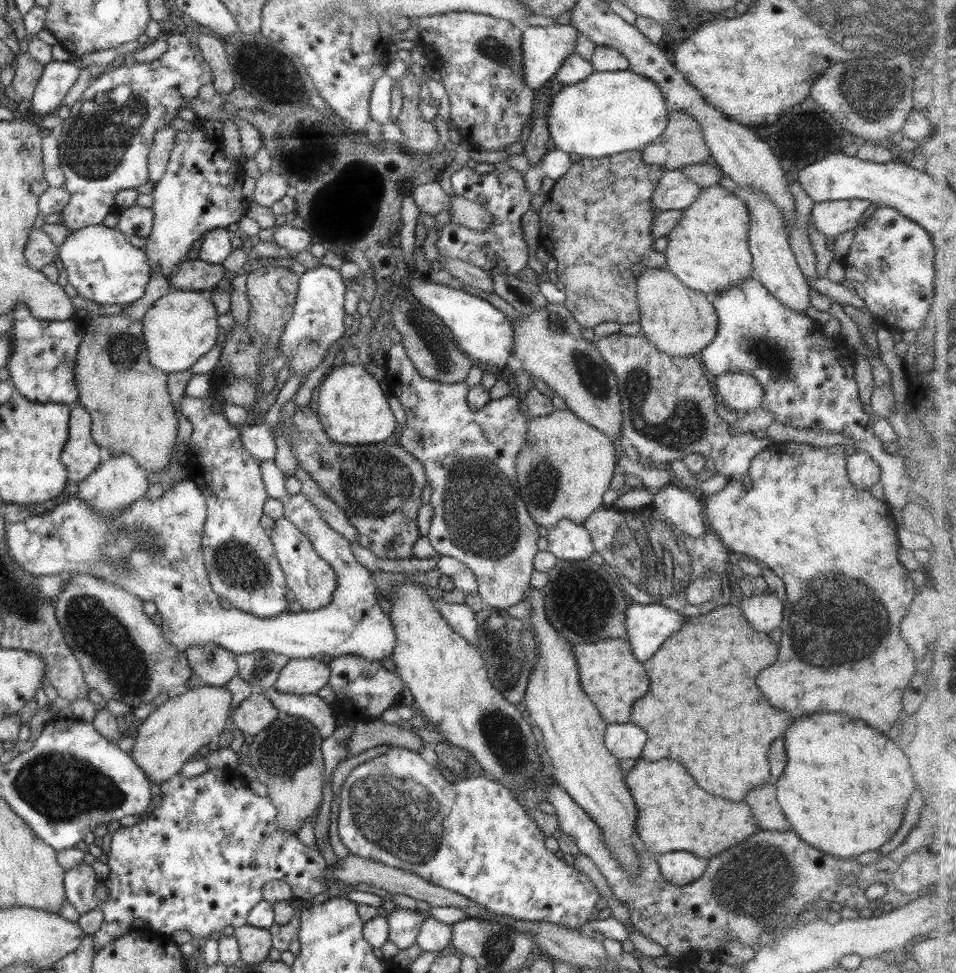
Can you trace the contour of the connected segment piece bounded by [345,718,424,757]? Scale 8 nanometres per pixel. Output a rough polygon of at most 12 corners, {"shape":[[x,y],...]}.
{"shape":[[378,718],[356,723],[345,748],[356,757],[381,745],[419,753],[412,730]]}

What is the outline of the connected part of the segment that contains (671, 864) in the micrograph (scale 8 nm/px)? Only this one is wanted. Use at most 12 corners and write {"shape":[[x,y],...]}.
{"shape":[[668,852],[656,861],[674,886],[698,880],[708,866],[690,852]]}

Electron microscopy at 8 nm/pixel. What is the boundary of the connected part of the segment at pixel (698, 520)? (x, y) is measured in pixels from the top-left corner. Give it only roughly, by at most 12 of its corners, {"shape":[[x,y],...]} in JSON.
{"shape":[[682,485],[654,491],[652,508],[690,538],[706,532],[701,497]]}

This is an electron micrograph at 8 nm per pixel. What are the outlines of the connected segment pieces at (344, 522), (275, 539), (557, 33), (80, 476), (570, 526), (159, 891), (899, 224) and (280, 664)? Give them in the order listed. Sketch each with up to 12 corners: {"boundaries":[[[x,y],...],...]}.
{"boundaries":[[[297,467],[301,493],[316,506],[326,525],[360,542],[344,510],[318,487],[310,473]],[[281,517],[270,535],[304,611],[321,609],[336,571],[310,539]],[[570,25],[522,27],[524,82],[552,80],[577,36]],[[72,409],[60,456],[69,482],[82,482],[104,455],[92,438],[90,413]],[[560,520],[544,530],[557,559],[590,559],[595,548],[582,524]],[[240,772],[180,773],[112,836],[94,953],[202,940],[328,866]],[[892,207],[841,260],[876,321],[910,337],[934,298],[929,233]],[[268,651],[236,656],[238,674],[266,692],[288,656]]]}

